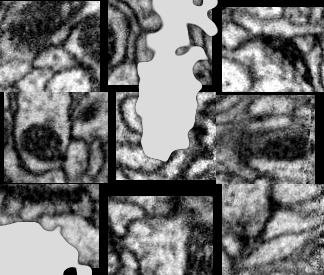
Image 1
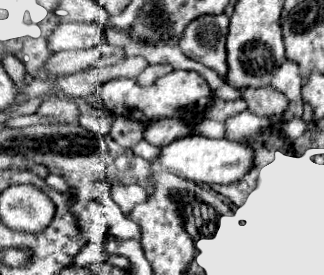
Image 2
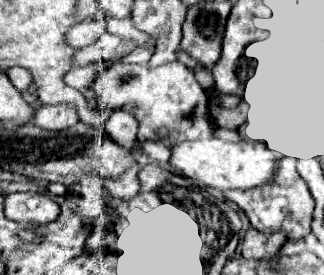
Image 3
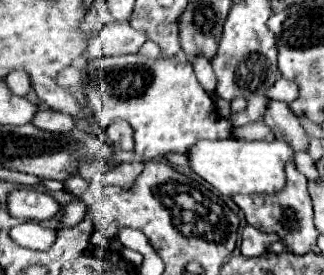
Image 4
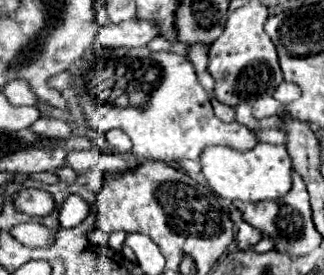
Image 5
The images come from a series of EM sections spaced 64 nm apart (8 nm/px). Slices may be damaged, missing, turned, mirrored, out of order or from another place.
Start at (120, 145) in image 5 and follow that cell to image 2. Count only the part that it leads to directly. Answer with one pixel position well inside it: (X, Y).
(127, 132)

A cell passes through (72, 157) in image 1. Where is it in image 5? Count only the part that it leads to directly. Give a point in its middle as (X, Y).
(289, 92)

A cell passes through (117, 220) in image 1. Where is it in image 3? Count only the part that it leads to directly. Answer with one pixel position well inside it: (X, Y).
(126, 187)

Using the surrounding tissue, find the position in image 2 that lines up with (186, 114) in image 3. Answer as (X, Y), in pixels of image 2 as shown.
(189, 113)

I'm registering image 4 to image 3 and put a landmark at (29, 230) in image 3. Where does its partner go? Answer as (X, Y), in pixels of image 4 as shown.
(29, 230)

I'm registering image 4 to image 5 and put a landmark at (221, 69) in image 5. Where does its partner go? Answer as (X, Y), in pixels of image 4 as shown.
(221, 66)

